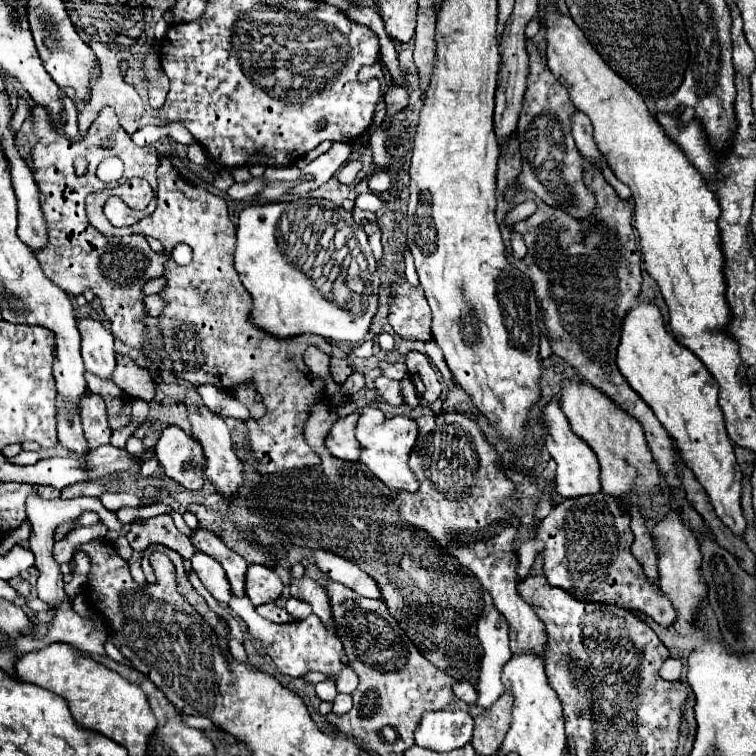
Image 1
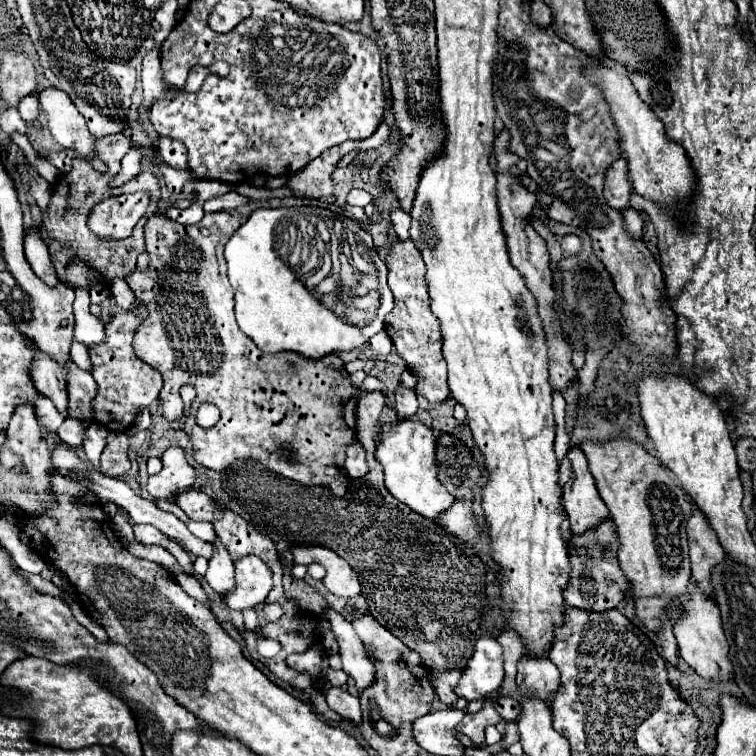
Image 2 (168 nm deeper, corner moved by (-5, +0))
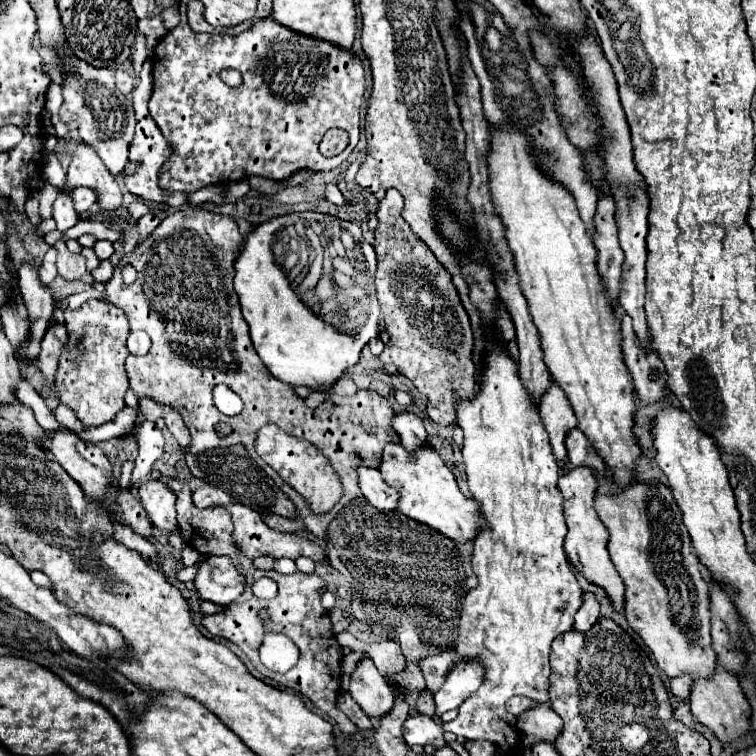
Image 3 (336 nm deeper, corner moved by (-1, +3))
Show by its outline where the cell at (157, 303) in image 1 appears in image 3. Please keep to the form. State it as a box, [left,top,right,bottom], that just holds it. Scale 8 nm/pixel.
[56,300,130,426]

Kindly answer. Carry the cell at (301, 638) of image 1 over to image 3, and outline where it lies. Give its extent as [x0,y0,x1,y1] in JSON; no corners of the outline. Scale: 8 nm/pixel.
[260,634,298,674]

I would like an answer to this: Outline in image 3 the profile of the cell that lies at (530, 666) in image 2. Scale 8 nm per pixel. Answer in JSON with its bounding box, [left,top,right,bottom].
[516,702,562,748]

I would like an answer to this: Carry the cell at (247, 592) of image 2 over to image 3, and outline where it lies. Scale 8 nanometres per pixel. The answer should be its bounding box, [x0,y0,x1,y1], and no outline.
[194,556,246,606]

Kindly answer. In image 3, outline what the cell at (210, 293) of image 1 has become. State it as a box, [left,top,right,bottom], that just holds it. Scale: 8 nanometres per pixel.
[106,206,398,540]

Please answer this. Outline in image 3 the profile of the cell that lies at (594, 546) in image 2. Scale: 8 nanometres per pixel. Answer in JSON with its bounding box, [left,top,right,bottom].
[574,592,600,632]

